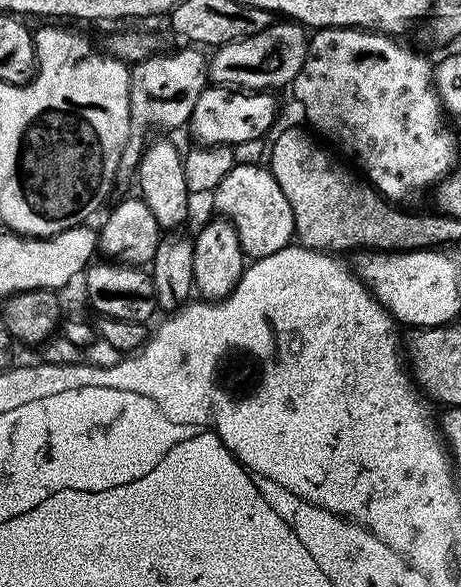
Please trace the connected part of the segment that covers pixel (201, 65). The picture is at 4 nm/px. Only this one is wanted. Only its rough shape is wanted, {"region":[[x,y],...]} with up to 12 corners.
{"region":[[194,45],[130,67],[123,172],[142,159],[146,127],[185,128],[208,85]]}

